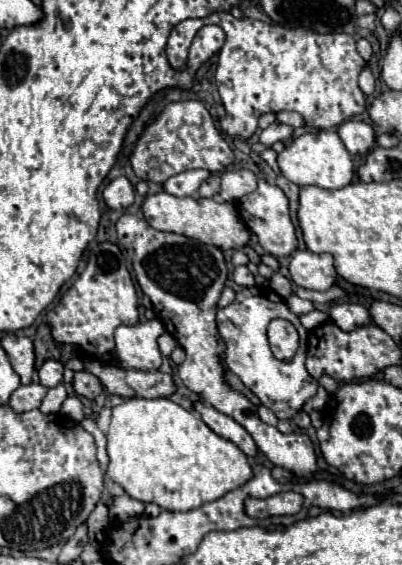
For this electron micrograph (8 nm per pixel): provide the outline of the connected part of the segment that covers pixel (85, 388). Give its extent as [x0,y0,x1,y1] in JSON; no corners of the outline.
[74,371,102,399]

